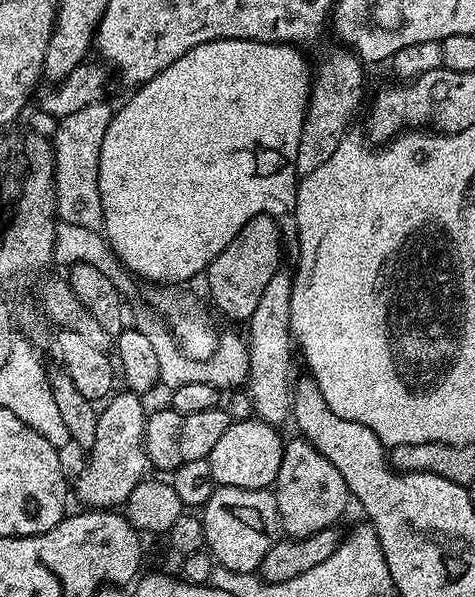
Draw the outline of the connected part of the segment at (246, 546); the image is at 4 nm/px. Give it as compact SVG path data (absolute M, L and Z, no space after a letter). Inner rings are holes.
M217 486L210 500L202 507L204 541L207 553L212 553L215 565L230 568L230 572L251 574L259 571L266 552L278 541L280 517L276 495L271 489L251 490L233 486Z

